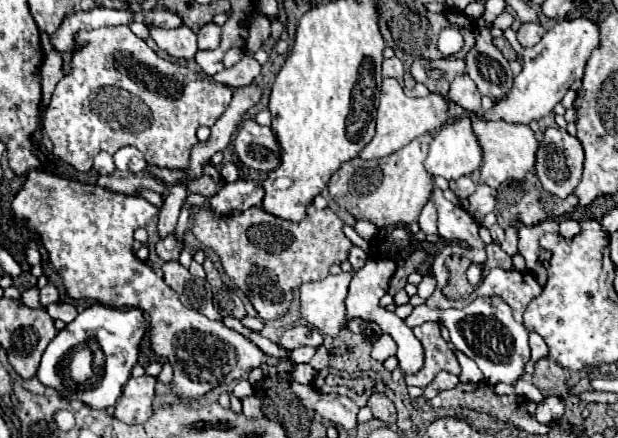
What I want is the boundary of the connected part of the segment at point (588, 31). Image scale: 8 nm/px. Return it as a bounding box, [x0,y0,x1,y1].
[480,16,600,124]

